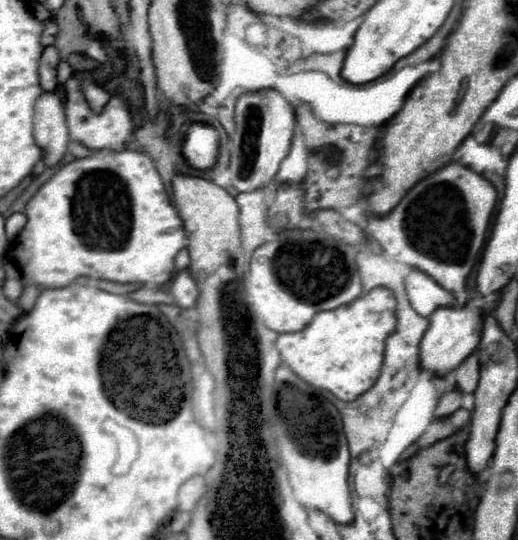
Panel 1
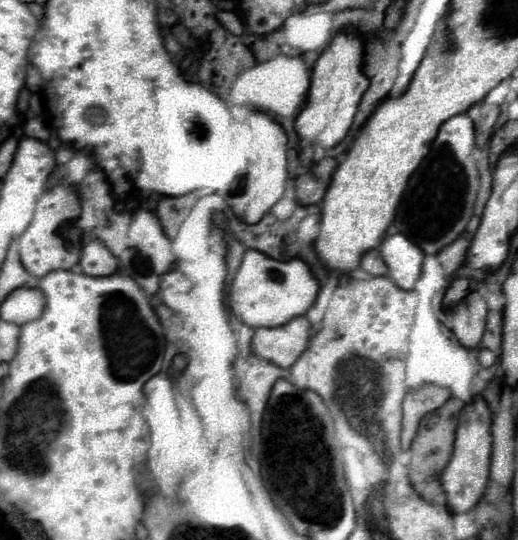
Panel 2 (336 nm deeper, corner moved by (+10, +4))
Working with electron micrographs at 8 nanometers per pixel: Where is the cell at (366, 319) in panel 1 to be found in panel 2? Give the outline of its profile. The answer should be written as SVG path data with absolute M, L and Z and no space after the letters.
M300 316L276 328L256 328L252 352L280 368L290 368L306 348L310 334L308 318Z

